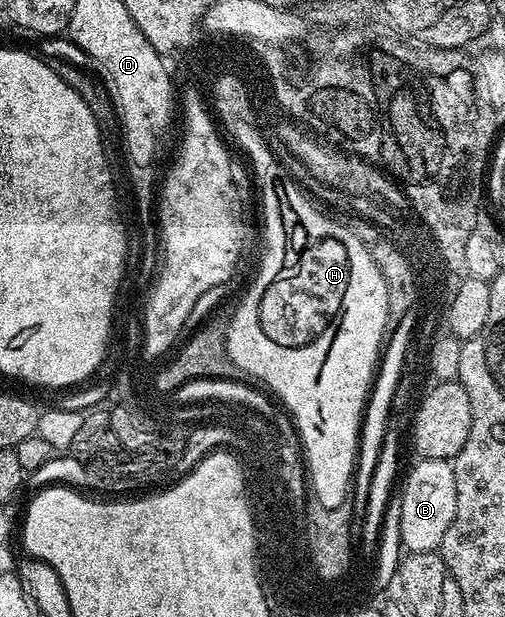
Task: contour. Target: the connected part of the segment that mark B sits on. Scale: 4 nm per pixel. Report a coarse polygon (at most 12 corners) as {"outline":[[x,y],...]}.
{"outline":[[421,459],[395,526],[409,553],[440,550],[455,519],[450,462]]}

